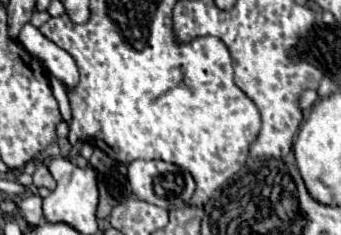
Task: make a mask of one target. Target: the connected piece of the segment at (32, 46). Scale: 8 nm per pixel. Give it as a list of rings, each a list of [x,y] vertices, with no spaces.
[[[31,23],[23,25],[17,41],[25,47],[25,51],[29,51],[29,55],[33,55],[37,61],[41,61],[41,65],[45,67],[47,73],[55,75],[63,85],[67,85],[67,87],[77,85],[79,73],[77,73],[77,65],[75,65],[73,57],[67,51],[63,51],[61,47],[57,47],[53,41],[43,37],[37,27],[33,27]]]

